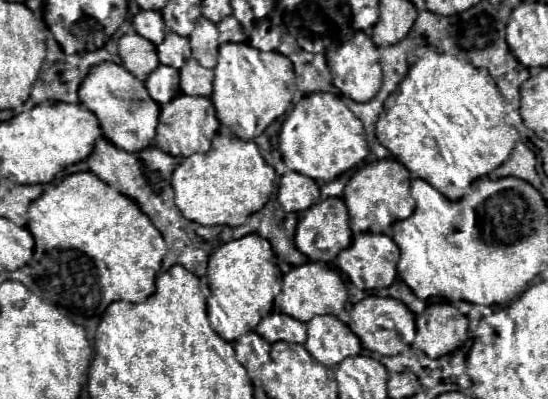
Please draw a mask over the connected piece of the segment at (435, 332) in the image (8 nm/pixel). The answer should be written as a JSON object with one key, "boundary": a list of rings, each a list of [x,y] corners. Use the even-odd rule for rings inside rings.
{"boundary":[[[437,304],[417,316],[417,348],[431,358],[447,356],[457,350],[467,334],[467,318],[451,304]]]}

